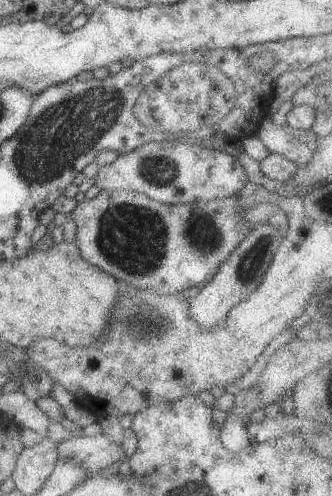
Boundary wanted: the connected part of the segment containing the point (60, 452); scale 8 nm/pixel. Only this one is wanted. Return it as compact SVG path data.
M103 432L97 436L71 436L57 443L57 455L63 458L75 458L89 475L96 475L108 465L128 459L129 453Z

